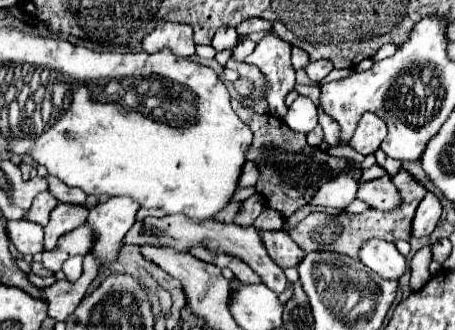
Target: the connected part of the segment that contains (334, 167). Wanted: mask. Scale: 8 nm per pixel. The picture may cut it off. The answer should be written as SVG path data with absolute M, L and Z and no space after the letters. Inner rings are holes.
M235 99L231 100L231 106L237 112L237 116L245 124L251 126L251 130L255 134L255 140L247 152L247 158L249 160L263 158L259 164L261 178L255 184L255 188L267 200L267 206L281 212L283 218L289 218L299 206L307 204L313 198L313 194L319 190L319 186L323 186L325 182L335 178L335 174L347 172L347 158L337 158L337 156L331 156L327 150L321 150L317 146L309 146L305 142L305 134L293 132L279 118L275 118L270 113L258 114ZM309 174L311 174L311 178L309 178ZM305 186L315 186L315 188L309 190Z

